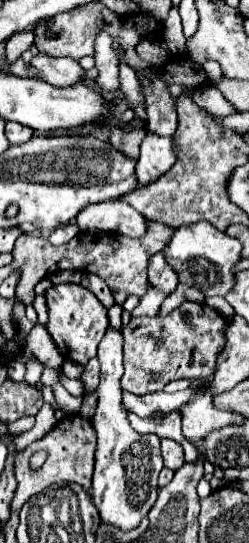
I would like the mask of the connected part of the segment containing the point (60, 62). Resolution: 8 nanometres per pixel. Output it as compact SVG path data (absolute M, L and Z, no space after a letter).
M36 55L30 59L30 65L38 69L40 79L56 85L66 87L82 81L84 69L70 57L50 57L50 55Z

